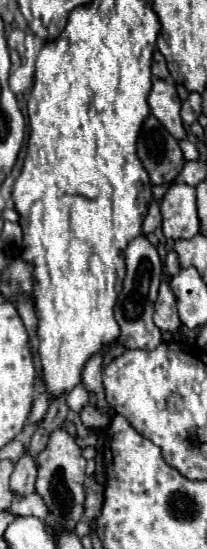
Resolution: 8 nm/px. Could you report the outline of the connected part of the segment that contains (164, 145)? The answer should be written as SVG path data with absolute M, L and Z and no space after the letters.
M150 115L138 137L138 157L142 159L150 181L154 185L170 183L184 169L184 155L178 141L160 125L160 121Z

